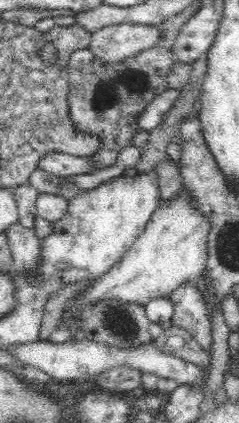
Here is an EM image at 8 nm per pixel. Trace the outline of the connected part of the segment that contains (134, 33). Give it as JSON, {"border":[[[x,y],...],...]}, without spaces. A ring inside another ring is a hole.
{"border":[[[119,23],[91,33],[90,51],[100,62],[118,63],[159,43],[159,28],[138,23]]]}

